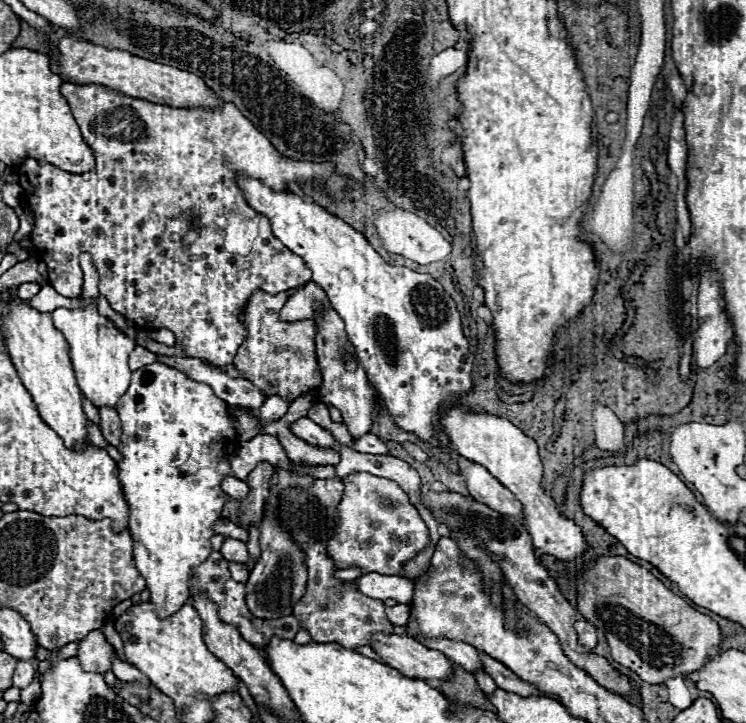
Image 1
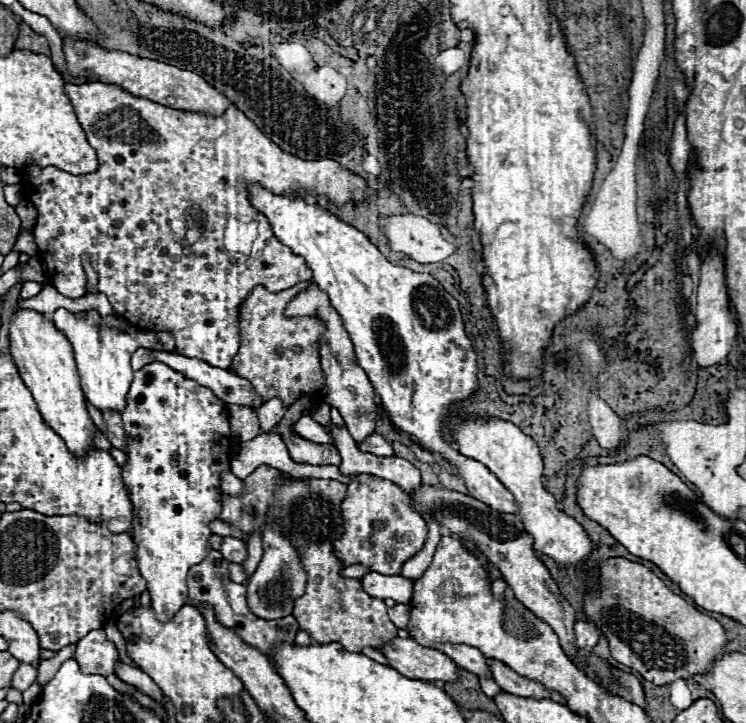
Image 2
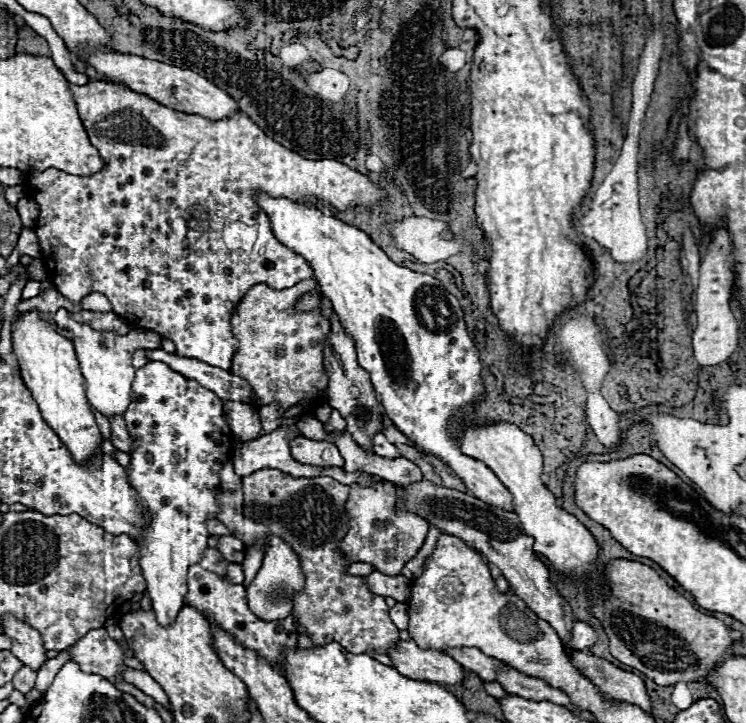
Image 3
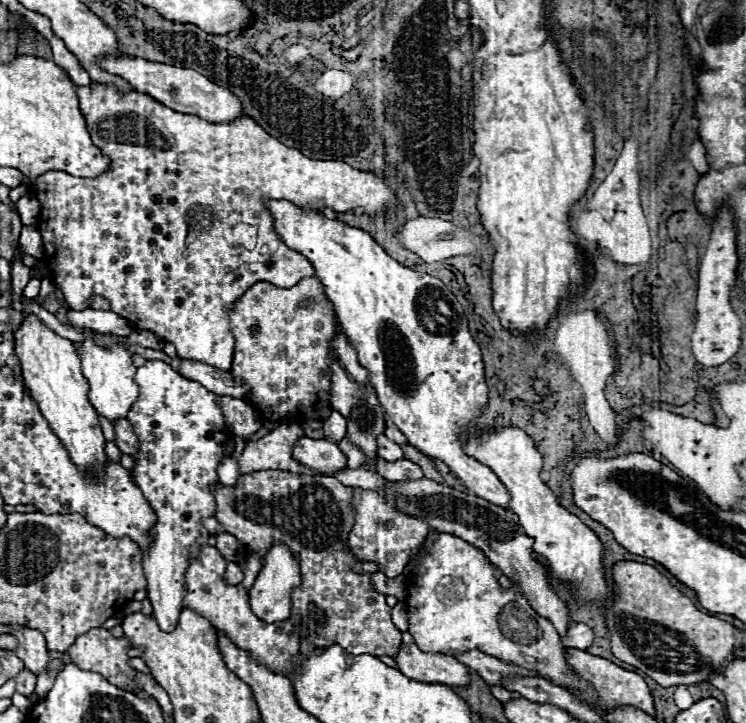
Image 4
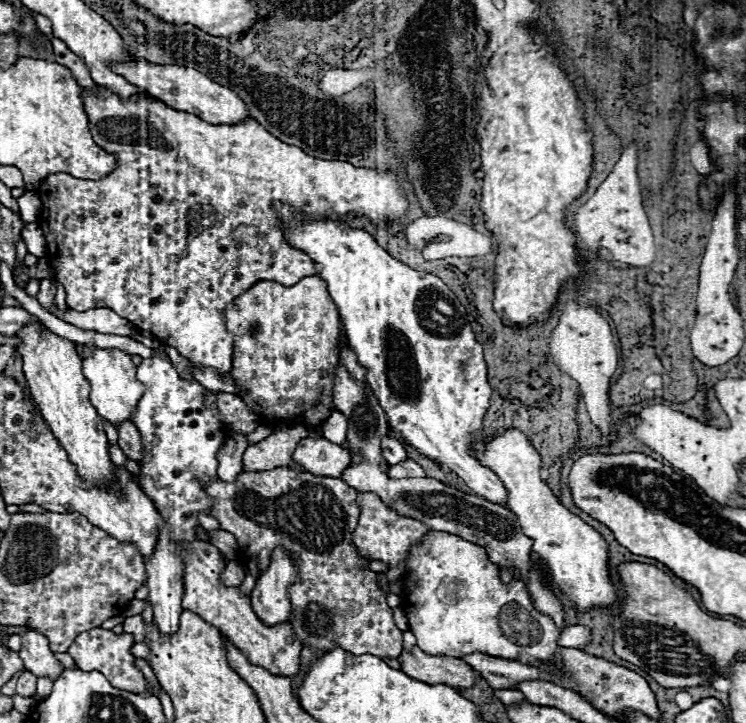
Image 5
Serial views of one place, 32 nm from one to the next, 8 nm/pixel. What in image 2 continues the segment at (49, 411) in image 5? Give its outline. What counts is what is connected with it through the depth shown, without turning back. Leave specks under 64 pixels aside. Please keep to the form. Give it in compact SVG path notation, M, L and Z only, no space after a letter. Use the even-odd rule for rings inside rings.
M16 306L10 316L8 340L10 340L10 354L20 372L20 378L32 392L44 422L66 442L70 452L74 452L76 456L84 456L88 450L94 448L92 432L96 426L86 412L84 392L80 388L80 378L72 356L72 344L50 322L46 314L26 310L20 306Z

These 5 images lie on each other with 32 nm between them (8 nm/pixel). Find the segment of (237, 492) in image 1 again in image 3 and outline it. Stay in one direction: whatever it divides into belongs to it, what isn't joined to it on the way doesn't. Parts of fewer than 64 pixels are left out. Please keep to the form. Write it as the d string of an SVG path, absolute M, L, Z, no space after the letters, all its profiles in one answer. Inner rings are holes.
M228 460L220 472L220 486L222 486L222 490L228 490L228 492L236 492L240 488L240 478L234 474L232 460Z

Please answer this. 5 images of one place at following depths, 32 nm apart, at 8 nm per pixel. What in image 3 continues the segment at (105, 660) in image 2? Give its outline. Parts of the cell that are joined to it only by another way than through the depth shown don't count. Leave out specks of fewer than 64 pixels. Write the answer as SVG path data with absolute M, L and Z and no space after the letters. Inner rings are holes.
M104 628L90 630L86 636L82 636L82 638L72 646L72 660L76 660L78 666L80 666L84 672L98 672L100 676L122 680L120 670L124 668L124 652L122 652L122 648L120 648L118 642L114 642L112 638L108 638L108 634L106 634Z

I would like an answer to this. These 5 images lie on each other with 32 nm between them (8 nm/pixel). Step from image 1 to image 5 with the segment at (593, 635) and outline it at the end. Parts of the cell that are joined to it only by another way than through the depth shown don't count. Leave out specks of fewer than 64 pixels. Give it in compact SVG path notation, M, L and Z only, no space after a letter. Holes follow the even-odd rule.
M574 624L574 626L568 626L562 634L560 634L560 646L564 646L564 648L584 648L586 644L590 644L590 640L592 640L592 634L590 634L590 630L586 628L586 626L582 626L582 624Z

